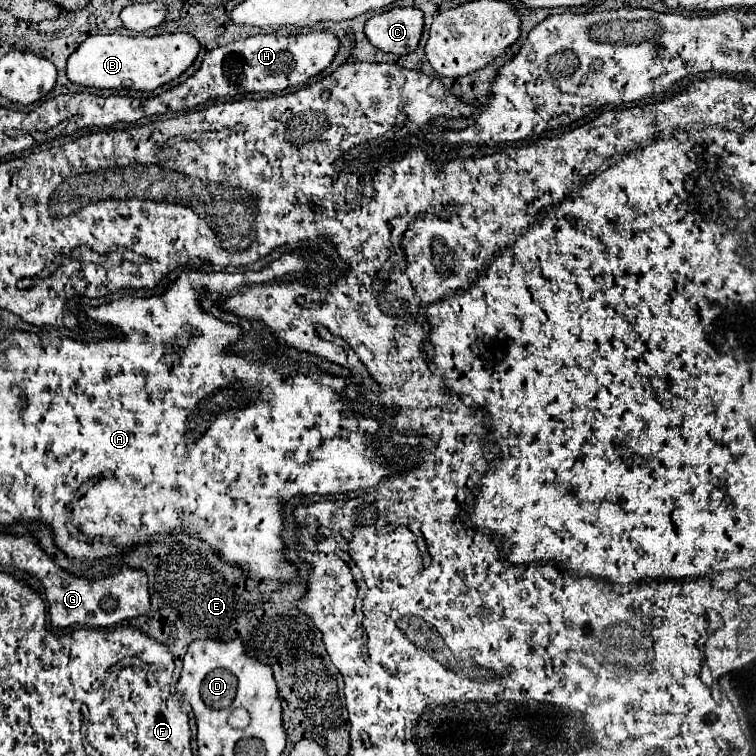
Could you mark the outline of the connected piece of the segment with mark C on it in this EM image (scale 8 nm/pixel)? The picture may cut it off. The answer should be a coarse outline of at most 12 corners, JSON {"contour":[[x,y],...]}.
{"contour":[[396,7],[370,17],[374,47],[408,55],[418,47],[420,9]]}

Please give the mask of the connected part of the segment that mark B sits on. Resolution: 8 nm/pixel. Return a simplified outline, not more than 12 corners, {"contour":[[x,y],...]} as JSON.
{"contour":[[188,33],[96,35],[66,61],[74,85],[154,91],[198,55]]}

